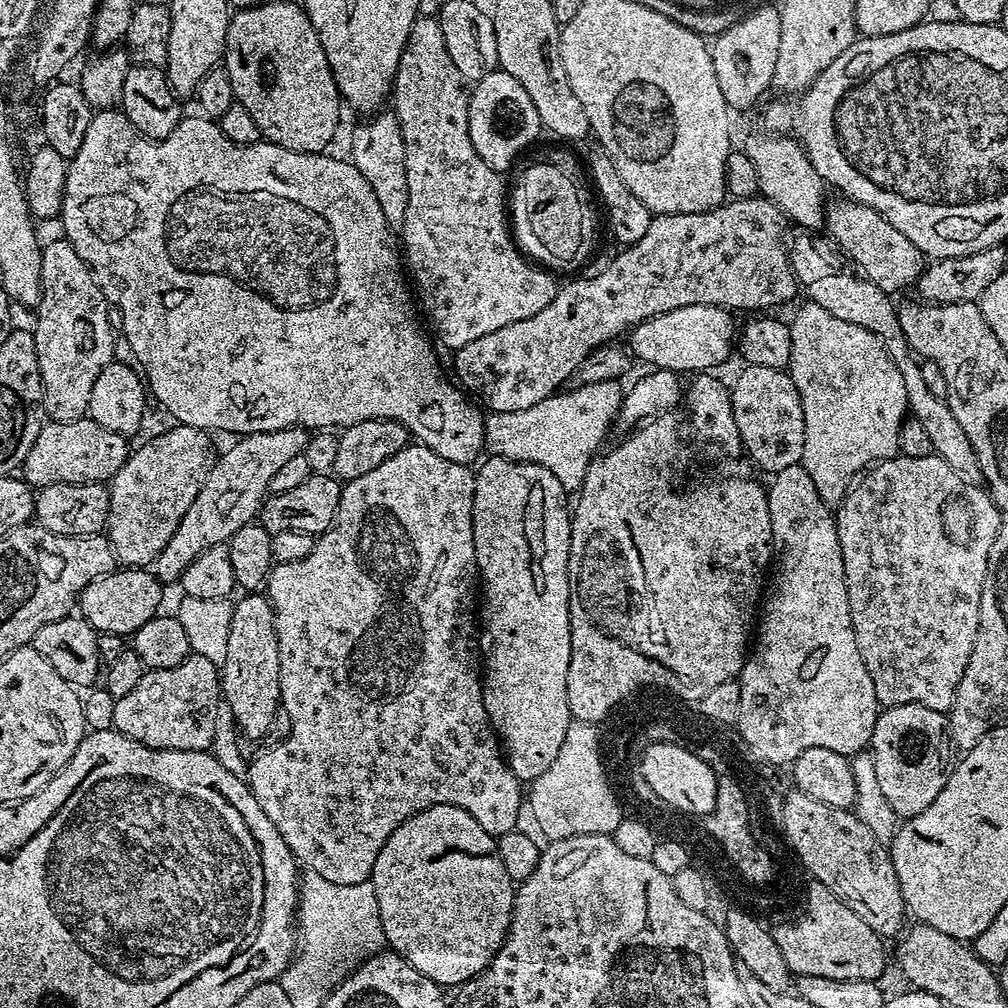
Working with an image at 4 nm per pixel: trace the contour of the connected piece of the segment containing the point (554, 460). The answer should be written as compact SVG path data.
M620 380L598 382L597 384L581 384L574 387L573 392L561 390L555 396L547 396L542 402L530 406L526 410L510 410L509 412L492 412L484 417L485 449L497 448L499 455L505 460L516 460L519 464L541 464L558 478L565 493L576 494L584 487L586 470L601 451L600 439L608 432L608 423L615 421L624 400L625 389Z

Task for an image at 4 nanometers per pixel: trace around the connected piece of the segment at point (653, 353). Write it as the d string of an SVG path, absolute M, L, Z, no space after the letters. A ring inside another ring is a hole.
M713 304L682 306L632 329L630 352L637 361L645 360L653 369L664 369L677 374L704 374L716 370L728 360L738 340L738 324L732 321L733 313Z

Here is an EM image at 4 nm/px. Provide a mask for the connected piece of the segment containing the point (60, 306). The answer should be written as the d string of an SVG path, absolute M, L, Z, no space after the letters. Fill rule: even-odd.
M57 238L43 245L40 253L42 258L42 298L35 309L36 328L32 337L38 352L38 370L42 374L44 387L43 411L49 421L61 420L70 422L79 420L87 413L90 402L90 390L94 390L94 381L108 364L113 363L113 352L117 337L112 336L112 324L108 321L110 305L102 294L94 274L88 264L78 254L78 250L67 240Z

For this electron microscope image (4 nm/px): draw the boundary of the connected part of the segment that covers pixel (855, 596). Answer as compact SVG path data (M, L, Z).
M897 454L889 460L872 465L859 477L858 483L840 501L835 509L838 542L842 546L842 562L846 574L846 594L850 602L850 618L854 626L854 638L862 654L862 662L874 682L877 705L893 708L903 704L921 704L935 712L945 714L952 711L956 691L964 677L970 656L976 649L976 635L980 632L980 603L982 590L988 577L988 559L994 546L994 538L1000 529L1002 513L983 487L966 482L946 466L946 462L935 454L930 456L905 456Z

